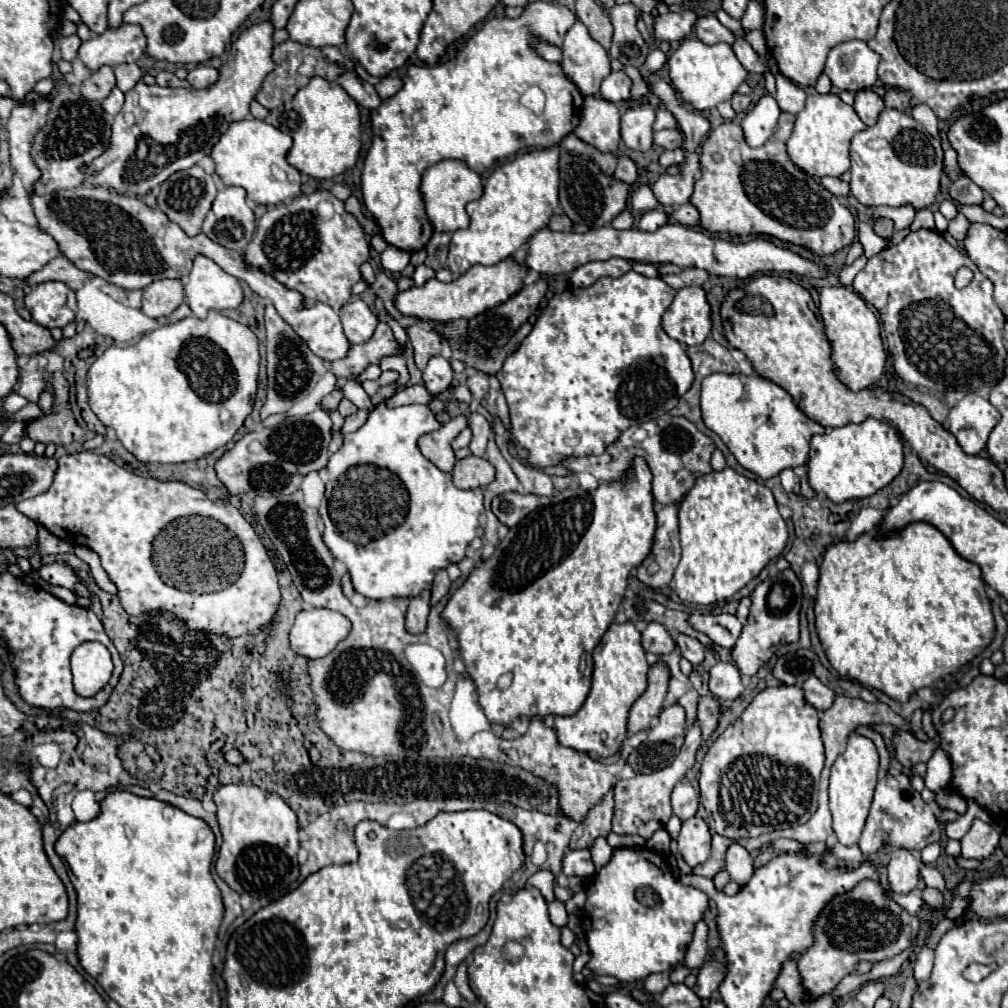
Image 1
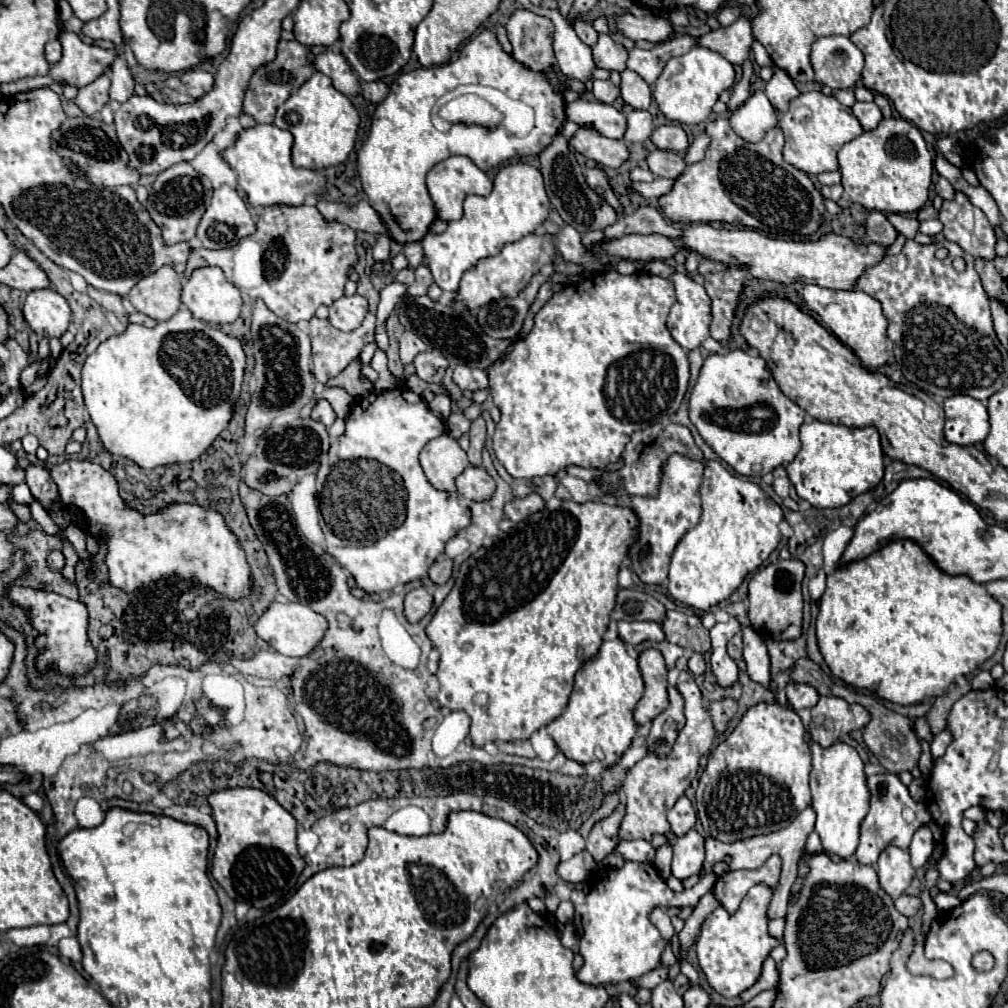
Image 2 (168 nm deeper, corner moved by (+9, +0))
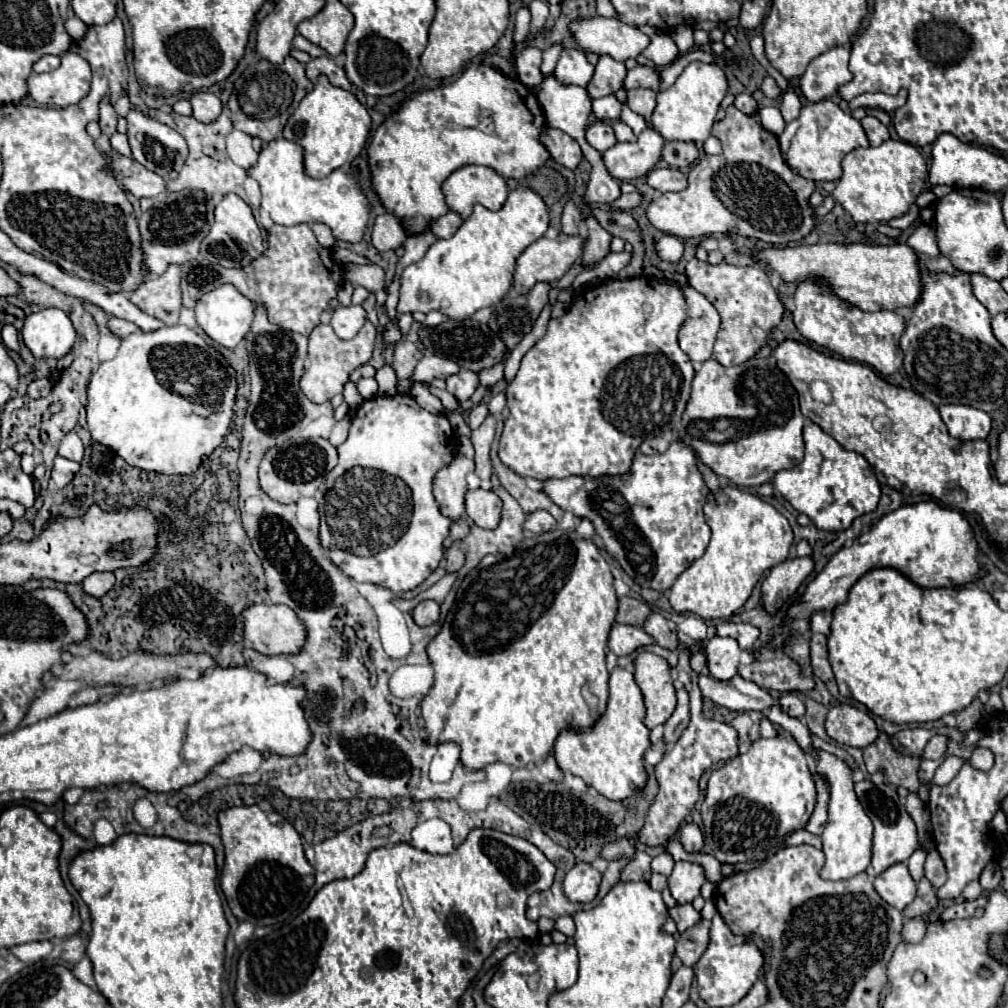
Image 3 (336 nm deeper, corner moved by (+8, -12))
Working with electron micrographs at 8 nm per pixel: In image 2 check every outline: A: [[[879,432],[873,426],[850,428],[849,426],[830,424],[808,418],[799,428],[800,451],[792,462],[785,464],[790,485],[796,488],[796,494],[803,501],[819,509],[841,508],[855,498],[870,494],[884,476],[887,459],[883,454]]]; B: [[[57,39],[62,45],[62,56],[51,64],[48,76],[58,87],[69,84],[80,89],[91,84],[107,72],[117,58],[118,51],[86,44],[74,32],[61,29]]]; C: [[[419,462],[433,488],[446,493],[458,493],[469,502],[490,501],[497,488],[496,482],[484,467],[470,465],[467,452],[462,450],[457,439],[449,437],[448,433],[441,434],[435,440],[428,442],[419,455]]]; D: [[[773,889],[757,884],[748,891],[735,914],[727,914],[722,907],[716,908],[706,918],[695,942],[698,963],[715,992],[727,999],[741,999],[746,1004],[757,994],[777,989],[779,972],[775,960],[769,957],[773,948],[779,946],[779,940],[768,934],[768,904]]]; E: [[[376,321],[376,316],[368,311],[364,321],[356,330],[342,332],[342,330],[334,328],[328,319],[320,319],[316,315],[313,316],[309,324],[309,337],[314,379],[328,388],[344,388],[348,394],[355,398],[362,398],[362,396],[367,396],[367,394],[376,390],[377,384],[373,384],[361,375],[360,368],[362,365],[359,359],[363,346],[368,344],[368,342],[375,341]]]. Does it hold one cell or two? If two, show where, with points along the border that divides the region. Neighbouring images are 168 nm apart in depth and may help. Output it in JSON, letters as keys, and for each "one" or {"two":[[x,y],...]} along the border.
{"A":"one","B":"one","C":{"two":[[470,466],[468,465],[455,478],[454,483],[457,492]]},"D":{"two":[[768,957],[761,965],[759,976],[739,997]]},"E":{"two":[[358,359],[353,359],[324,384]]}}

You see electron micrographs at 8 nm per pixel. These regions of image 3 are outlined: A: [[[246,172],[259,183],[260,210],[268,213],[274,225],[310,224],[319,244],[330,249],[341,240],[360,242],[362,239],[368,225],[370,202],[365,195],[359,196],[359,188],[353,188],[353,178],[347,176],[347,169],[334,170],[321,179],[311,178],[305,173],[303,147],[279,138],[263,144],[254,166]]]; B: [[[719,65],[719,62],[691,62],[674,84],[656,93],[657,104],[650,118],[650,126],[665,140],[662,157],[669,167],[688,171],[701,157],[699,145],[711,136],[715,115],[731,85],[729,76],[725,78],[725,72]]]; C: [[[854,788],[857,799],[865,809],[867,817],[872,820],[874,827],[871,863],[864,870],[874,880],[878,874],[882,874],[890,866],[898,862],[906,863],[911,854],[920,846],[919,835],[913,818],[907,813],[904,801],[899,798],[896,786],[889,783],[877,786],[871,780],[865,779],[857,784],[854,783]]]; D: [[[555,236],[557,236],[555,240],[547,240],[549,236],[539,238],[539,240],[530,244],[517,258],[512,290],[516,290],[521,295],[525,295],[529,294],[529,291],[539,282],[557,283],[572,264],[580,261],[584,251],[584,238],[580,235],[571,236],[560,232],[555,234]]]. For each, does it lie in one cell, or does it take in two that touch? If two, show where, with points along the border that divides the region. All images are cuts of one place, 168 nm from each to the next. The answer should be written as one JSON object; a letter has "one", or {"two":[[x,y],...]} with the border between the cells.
{"A":{"two":[[311,225],[315,221],[322,221],[338,240]]},"B":{"two":[[665,141],[682,140],[693,141],[699,144]]},"C":"one","D":"one"}

